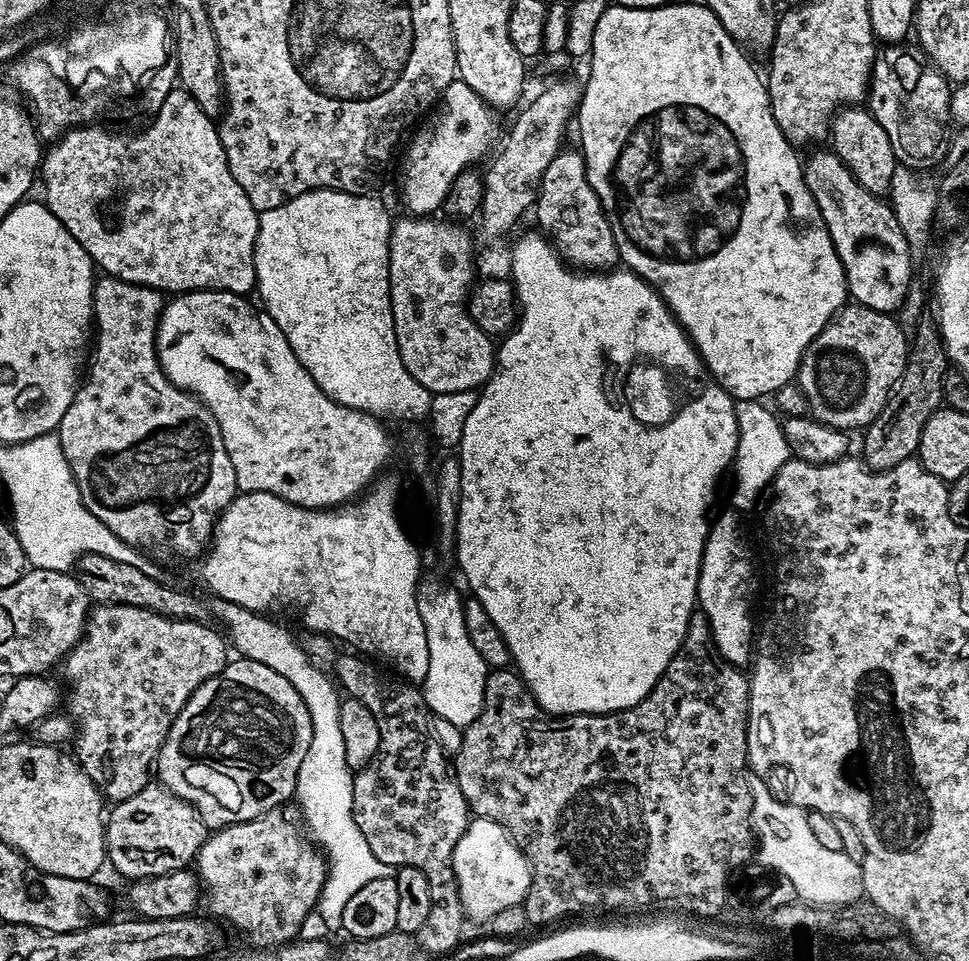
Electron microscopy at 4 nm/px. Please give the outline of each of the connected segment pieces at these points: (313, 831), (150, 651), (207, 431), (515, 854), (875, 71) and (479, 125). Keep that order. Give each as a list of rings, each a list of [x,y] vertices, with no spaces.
[[[217,596],[211,597],[210,612],[213,617],[217,616],[224,623],[223,631],[231,647],[235,651],[237,648],[240,651],[237,653],[243,659],[262,662],[270,666],[270,670],[282,674],[282,678],[286,678],[286,682],[290,682],[290,686],[298,690],[298,694],[306,702],[306,710],[310,710],[312,715],[310,750],[306,750],[306,758],[302,758],[302,766],[298,770],[294,800],[295,803],[300,803],[300,808],[304,811],[302,824],[307,835],[324,853],[328,865],[328,876],[324,879],[320,891],[318,916],[320,912],[321,918],[330,927],[339,929],[346,902],[350,901],[350,898],[368,882],[383,876],[391,876],[394,872],[390,865],[378,862],[378,858],[374,858],[374,850],[370,850],[366,838],[362,838],[362,830],[358,830],[354,822],[352,813],[354,772],[346,762],[346,746],[342,742],[342,730],[338,727],[341,693],[333,677],[329,673],[328,677],[320,669],[323,667],[314,662],[305,652],[303,643],[299,639],[296,641],[282,625],[268,620],[272,618],[258,612],[251,612]]]
[[[96,604],[89,611],[88,623],[84,625],[84,637],[68,651],[67,656],[62,661],[65,680],[63,683],[66,685],[66,712],[76,724],[74,759],[83,768],[90,782],[94,784],[105,801],[119,802],[126,798],[134,798],[134,794],[138,794],[138,790],[142,790],[150,783],[150,773],[156,763],[156,756],[166,742],[166,734],[170,730],[170,726],[174,726],[174,718],[178,718],[182,706],[186,706],[186,702],[192,697],[194,690],[198,686],[202,686],[202,682],[214,678],[228,663],[230,648],[225,637],[219,631],[216,633],[214,629],[207,628],[208,626],[207,623],[199,620],[175,620],[169,616],[163,616],[150,610],[142,610],[138,606],[130,606],[129,604]]]
[[[107,274],[101,275],[95,281],[92,290],[92,311],[94,324],[98,331],[94,336],[94,355],[91,357],[86,379],[76,391],[76,397],[70,410],[66,410],[62,418],[58,435],[62,450],[70,462],[70,470],[78,482],[82,502],[86,510],[94,514],[94,518],[98,518],[115,536],[122,538],[122,542],[132,545],[137,550],[147,550],[149,553],[161,552],[164,556],[181,556],[184,560],[194,559],[195,561],[207,549],[212,539],[212,529],[216,527],[217,518],[224,513],[225,506],[238,495],[238,489],[234,478],[234,466],[230,466],[230,454],[226,454],[226,446],[222,442],[222,434],[218,430],[218,422],[214,414],[210,414],[208,407],[192,393],[174,386],[174,382],[170,382],[170,378],[166,378],[166,374],[160,368],[160,359],[156,356],[156,327],[165,303],[165,293],[159,292],[157,288],[131,284]]]
[[[469,819],[468,829],[462,834],[462,838],[458,838],[458,846],[454,846],[452,869],[456,875],[460,907],[463,908],[464,915],[469,921],[487,922],[490,918],[494,918],[494,914],[506,910],[506,906],[523,905],[532,885],[532,868],[528,864],[528,859],[522,854],[519,846],[512,841],[506,829],[493,820]]]
[[[892,42],[877,51],[876,60],[872,63],[872,78],[868,81],[866,107],[882,130],[886,130],[890,146],[894,146],[894,154],[901,165],[924,174],[927,168],[945,163],[950,139],[948,111],[951,97],[950,82],[933,66],[923,48],[911,48],[908,42]]]
[[[457,78],[450,82],[450,86],[446,86],[446,90],[438,101],[438,107],[415,129],[415,132],[417,131],[416,137],[412,141],[410,141],[411,139],[407,141],[407,144],[409,143],[408,149],[406,149],[406,144],[402,152],[402,163],[398,168],[398,173],[400,172],[400,200],[408,207],[405,209],[411,215],[427,217],[429,214],[435,213],[432,211],[435,208],[437,211],[443,205],[454,177],[465,168],[473,167],[477,162],[480,162],[476,160],[482,159],[487,154],[488,147],[491,146],[492,139],[496,136],[496,116],[497,113],[493,108],[465,80]]]

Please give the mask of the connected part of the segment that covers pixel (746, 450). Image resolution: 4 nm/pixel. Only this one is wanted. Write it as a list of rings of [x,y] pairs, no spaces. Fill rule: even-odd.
[[[757,400],[735,401],[735,417],[738,418],[739,438],[733,466],[730,470],[730,480],[732,476],[733,482],[730,500],[733,504],[731,504],[731,507],[740,512],[750,509],[755,504],[758,496],[760,495],[761,497],[771,485],[772,480],[776,477],[777,471],[780,470],[792,456],[789,446],[786,445],[783,425],[779,417],[770,408],[768,410],[763,404],[765,403]]]

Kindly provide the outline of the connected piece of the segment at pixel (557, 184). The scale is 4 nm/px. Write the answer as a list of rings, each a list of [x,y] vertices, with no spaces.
[[[561,150],[542,174],[539,192],[536,196],[534,213],[539,231],[556,249],[561,260],[576,270],[586,272],[607,272],[621,263],[620,251],[614,238],[614,230],[590,186],[586,174],[584,154],[579,150]]]

